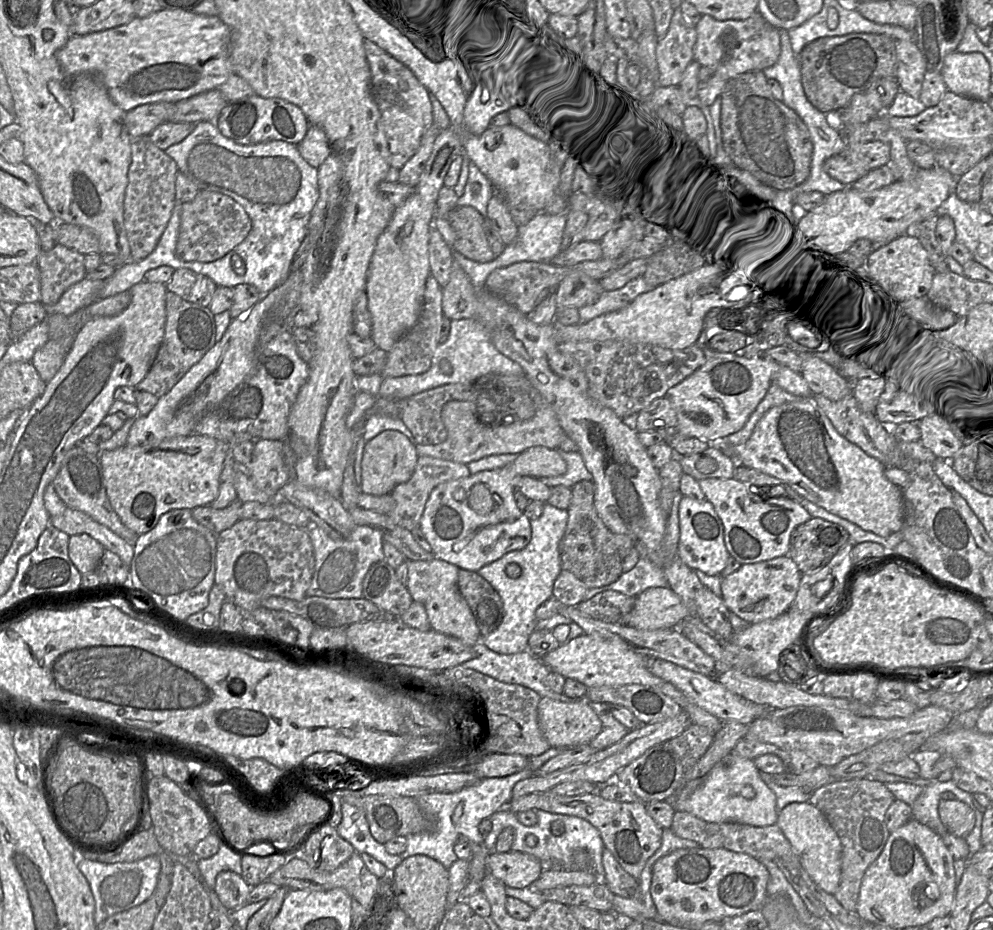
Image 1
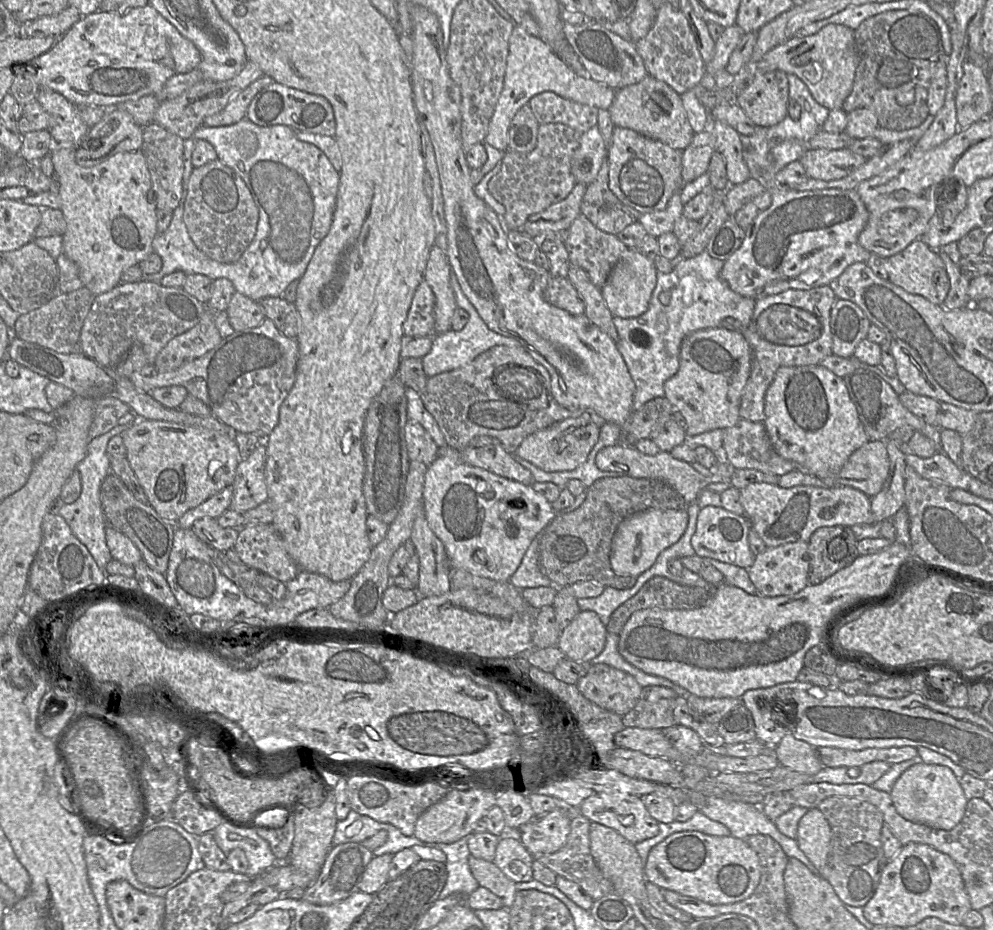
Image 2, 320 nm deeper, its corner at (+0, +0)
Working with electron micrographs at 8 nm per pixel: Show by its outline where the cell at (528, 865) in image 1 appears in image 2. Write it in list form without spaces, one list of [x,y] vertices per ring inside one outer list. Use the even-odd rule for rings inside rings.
[[[560,805],[523,825],[520,841],[532,856],[551,854],[566,843],[570,825],[570,809]]]

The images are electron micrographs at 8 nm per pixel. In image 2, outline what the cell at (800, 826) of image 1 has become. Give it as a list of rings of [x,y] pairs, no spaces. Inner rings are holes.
[[[818,808],[808,809],[800,819],[796,841],[817,870],[822,870],[830,850],[831,828]]]

